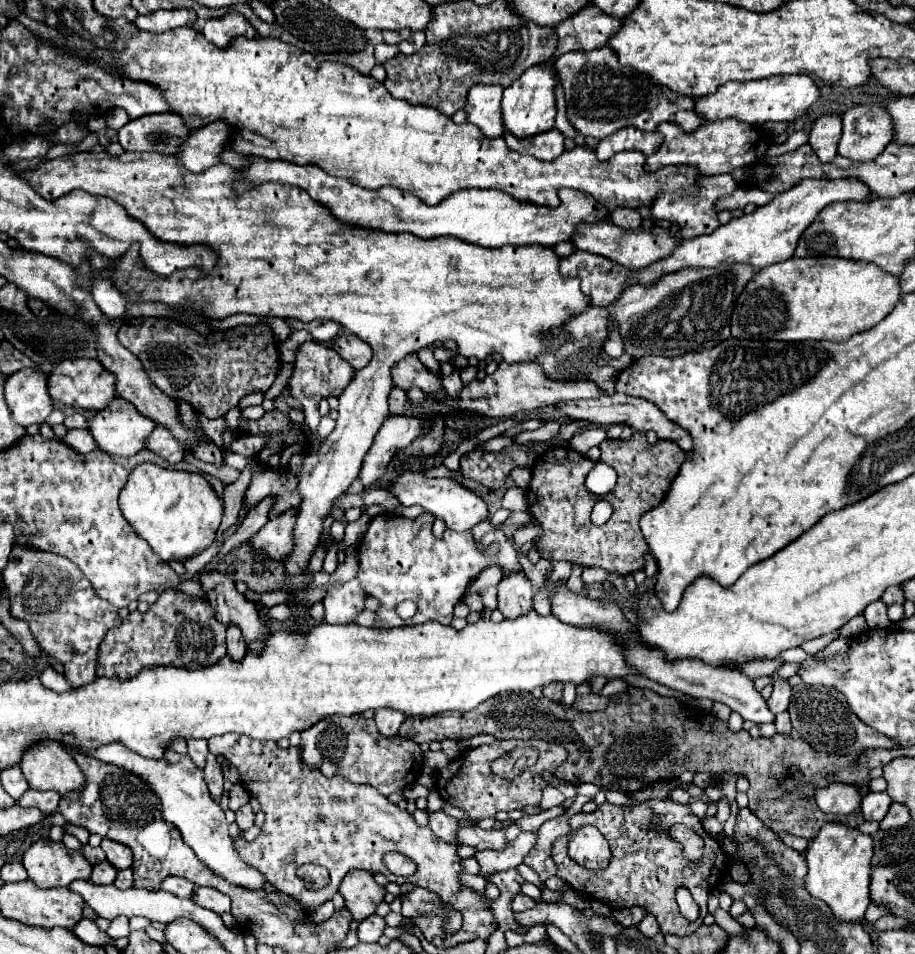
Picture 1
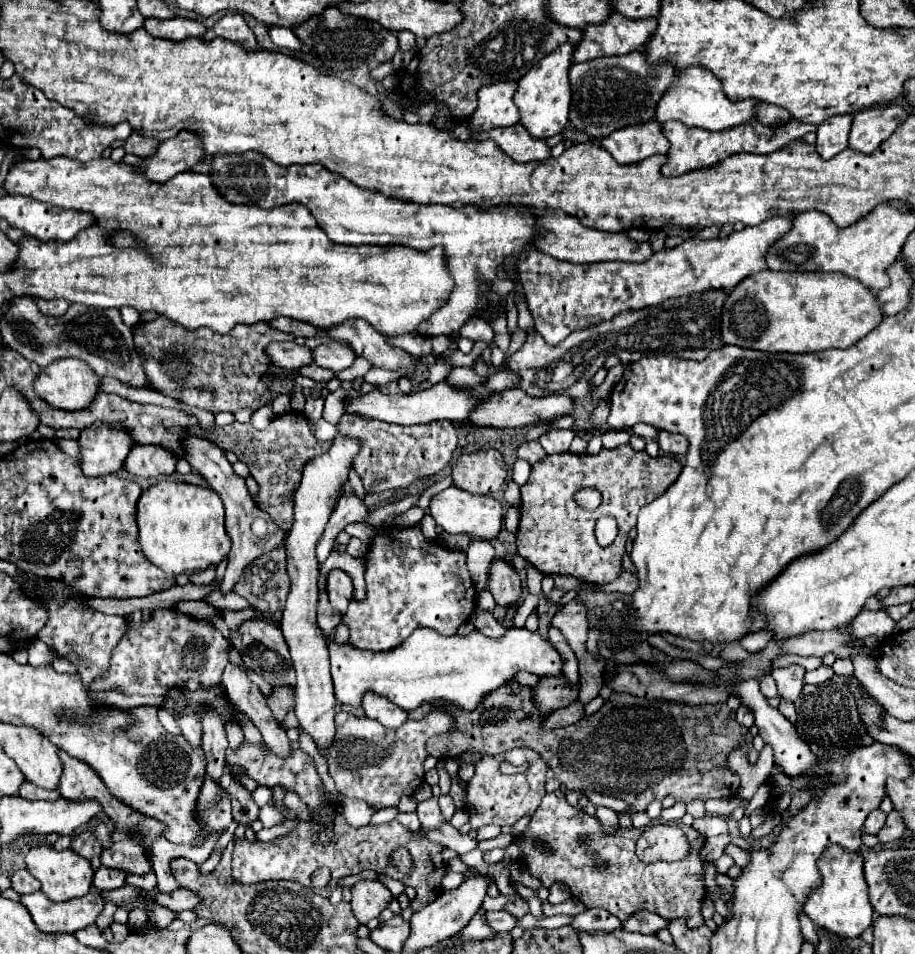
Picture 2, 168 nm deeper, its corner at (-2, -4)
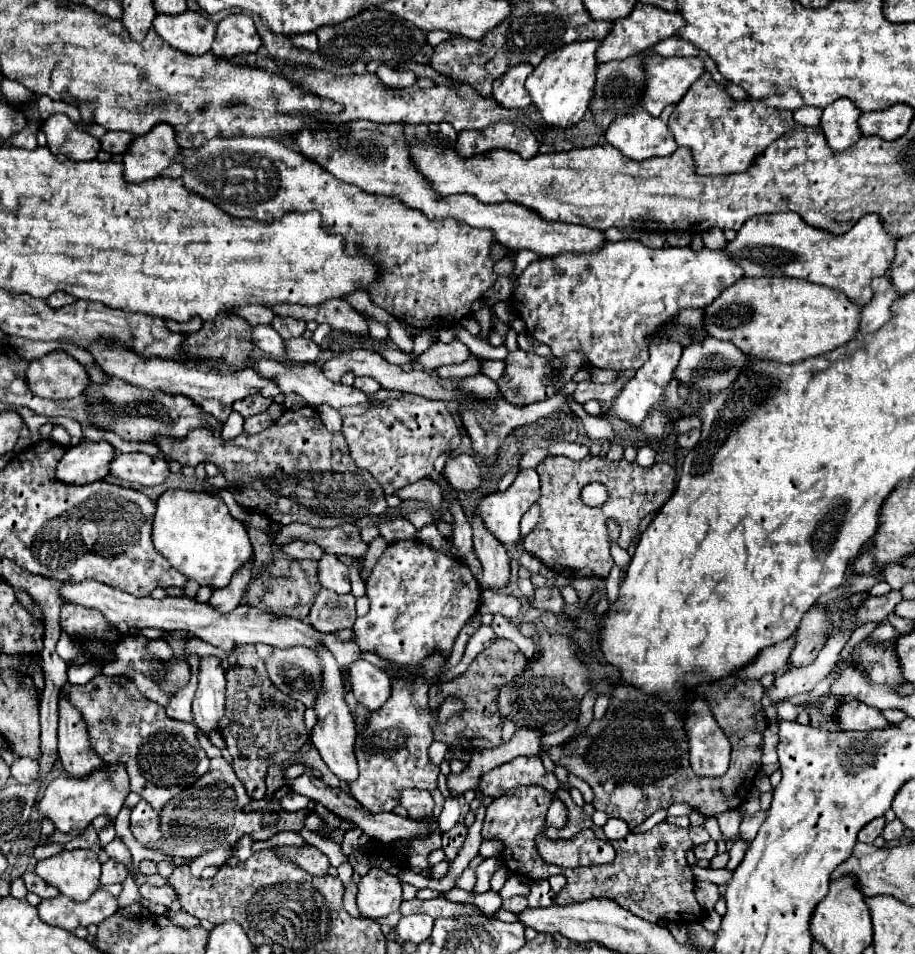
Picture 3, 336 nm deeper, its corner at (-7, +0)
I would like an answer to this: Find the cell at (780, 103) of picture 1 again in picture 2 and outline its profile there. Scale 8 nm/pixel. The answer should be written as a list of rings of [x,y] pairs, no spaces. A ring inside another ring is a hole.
[[[690,66],[688,70],[676,72],[676,80],[668,86],[668,90],[662,94],[658,106],[656,106],[656,120],[660,124],[676,120],[686,126],[698,126],[698,128],[708,128],[708,130],[726,130],[738,124],[746,124],[748,120],[756,118],[754,108],[756,100],[742,100],[742,102],[732,102],[726,98],[722,84],[716,76],[710,76],[712,72],[700,66]]]

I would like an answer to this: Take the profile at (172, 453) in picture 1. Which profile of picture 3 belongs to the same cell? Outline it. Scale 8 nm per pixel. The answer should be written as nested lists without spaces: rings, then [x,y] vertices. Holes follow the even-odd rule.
[[[143,452],[117,454],[111,462],[111,474],[129,484],[157,486],[169,476],[169,460],[165,454],[149,456]]]

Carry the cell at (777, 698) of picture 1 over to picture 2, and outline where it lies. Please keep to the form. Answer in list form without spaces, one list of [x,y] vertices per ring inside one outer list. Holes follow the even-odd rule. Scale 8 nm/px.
[[[790,664],[790,666],[784,666],[784,668],[776,668],[772,672],[772,678],[776,680],[778,684],[778,692],[782,694],[784,700],[796,700],[802,686],[804,686],[804,666],[798,666],[798,664]]]

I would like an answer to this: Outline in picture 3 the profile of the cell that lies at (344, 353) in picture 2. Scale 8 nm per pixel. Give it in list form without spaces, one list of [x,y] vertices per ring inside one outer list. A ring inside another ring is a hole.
[[[291,338],[285,342],[287,344],[287,352],[289,352],[289,360],[297,362],[297,364],[309,364],[309,362],[317,362],[321,356],[321,346],[317,346],[313,340],[307,338]]]

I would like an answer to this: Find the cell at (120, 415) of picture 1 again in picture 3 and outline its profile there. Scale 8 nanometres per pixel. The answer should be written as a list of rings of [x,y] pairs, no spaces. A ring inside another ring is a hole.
[[[83,438],[77,446],[67,448],[57,464],[57,478],[67,484],[91,484],[109,476],[109,464],[115,458],[115,448],[107,440],[91,442]]]

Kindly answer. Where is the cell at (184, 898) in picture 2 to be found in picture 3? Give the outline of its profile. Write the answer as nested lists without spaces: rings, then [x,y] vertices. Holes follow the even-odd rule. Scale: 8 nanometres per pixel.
[[[143,884],[141,888],[139,888],[139,892],[141,892],[141,896],[145,896],[147,900],[151,900],[151,902],[157,902],[157,904],[163,904],[163,906],[171,906],[175,900],[177,900],[177,894],[175,894],[175,888],[173,886],[161,886],[161,888],[157,888],[157,886],[149,886],[149,884]]]

